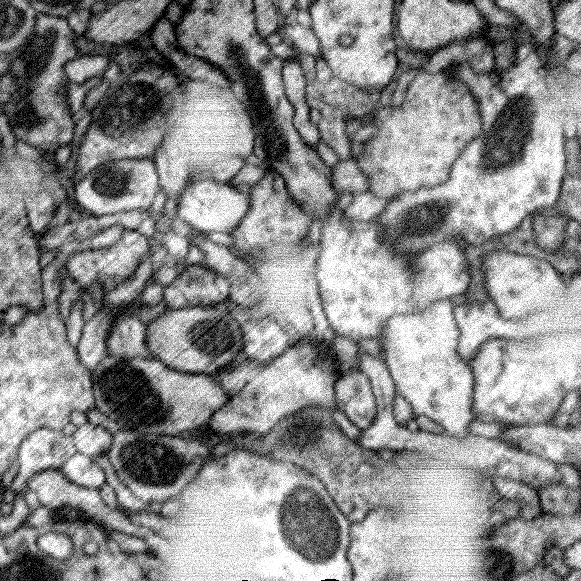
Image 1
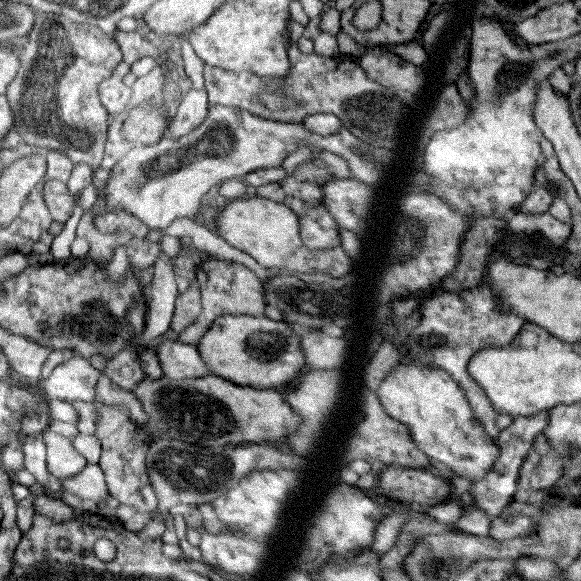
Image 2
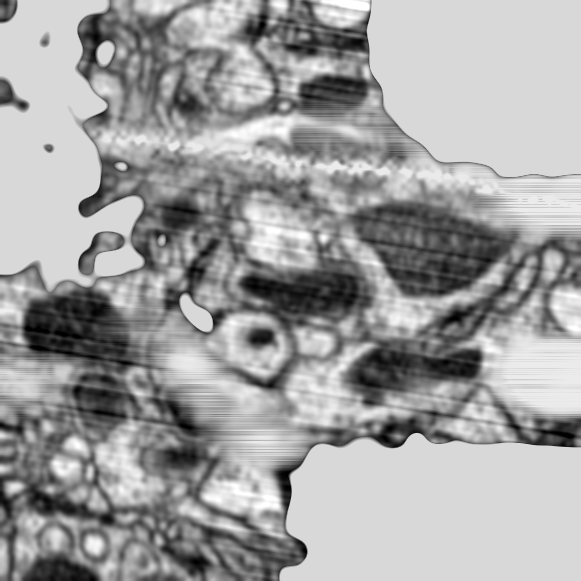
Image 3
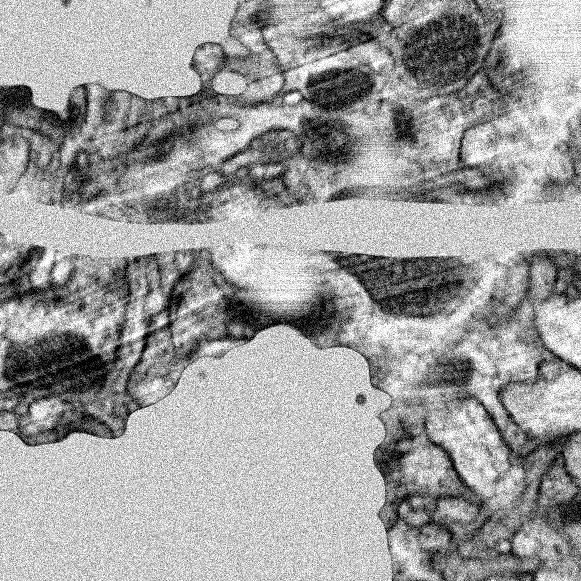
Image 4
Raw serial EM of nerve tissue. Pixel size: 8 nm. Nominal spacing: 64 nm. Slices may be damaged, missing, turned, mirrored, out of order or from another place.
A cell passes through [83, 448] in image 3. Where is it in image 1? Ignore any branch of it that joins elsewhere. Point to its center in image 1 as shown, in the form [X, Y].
[90, 440]

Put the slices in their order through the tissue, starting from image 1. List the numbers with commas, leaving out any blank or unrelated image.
1, 2, 4, 3

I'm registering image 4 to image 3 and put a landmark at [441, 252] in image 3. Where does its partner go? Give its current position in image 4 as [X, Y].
[420, 280]

